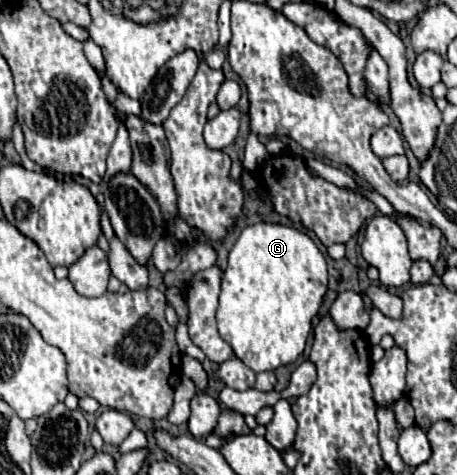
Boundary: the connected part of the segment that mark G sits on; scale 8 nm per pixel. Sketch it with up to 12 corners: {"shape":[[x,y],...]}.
{"shape":[[270,222],[228,254],[218,332],[254,372],[292,364],[326,260]]}

